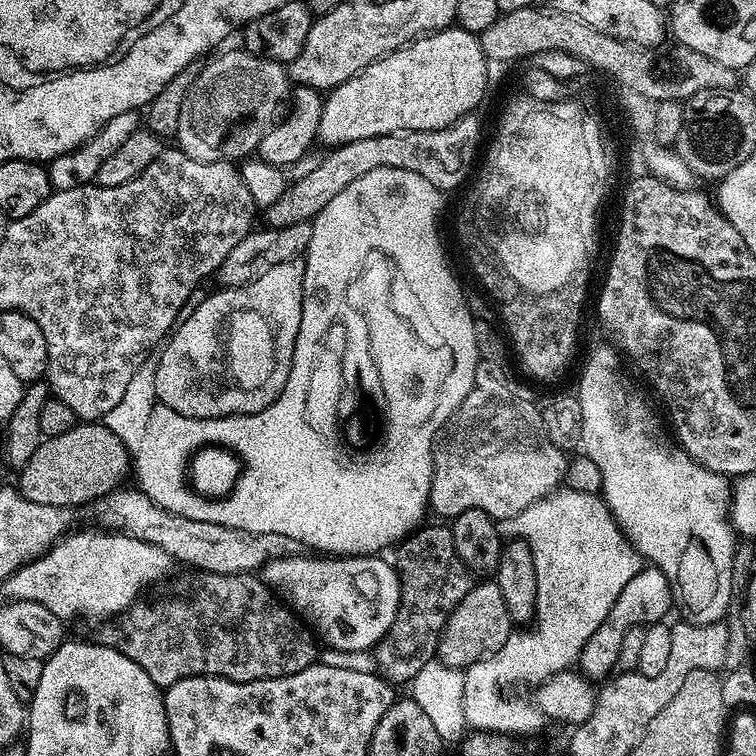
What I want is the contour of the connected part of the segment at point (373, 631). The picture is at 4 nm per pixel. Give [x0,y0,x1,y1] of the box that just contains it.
[262,554,400,649]

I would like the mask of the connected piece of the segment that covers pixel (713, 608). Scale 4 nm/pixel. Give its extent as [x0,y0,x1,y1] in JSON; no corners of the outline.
[578,348,738,624]

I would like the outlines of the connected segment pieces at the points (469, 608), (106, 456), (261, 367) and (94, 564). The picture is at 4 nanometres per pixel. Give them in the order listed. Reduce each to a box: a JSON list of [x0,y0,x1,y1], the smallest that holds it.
[[436,582,514,670],[19,422,130,509],[154,259,304,420],[2,530,174,620]]

